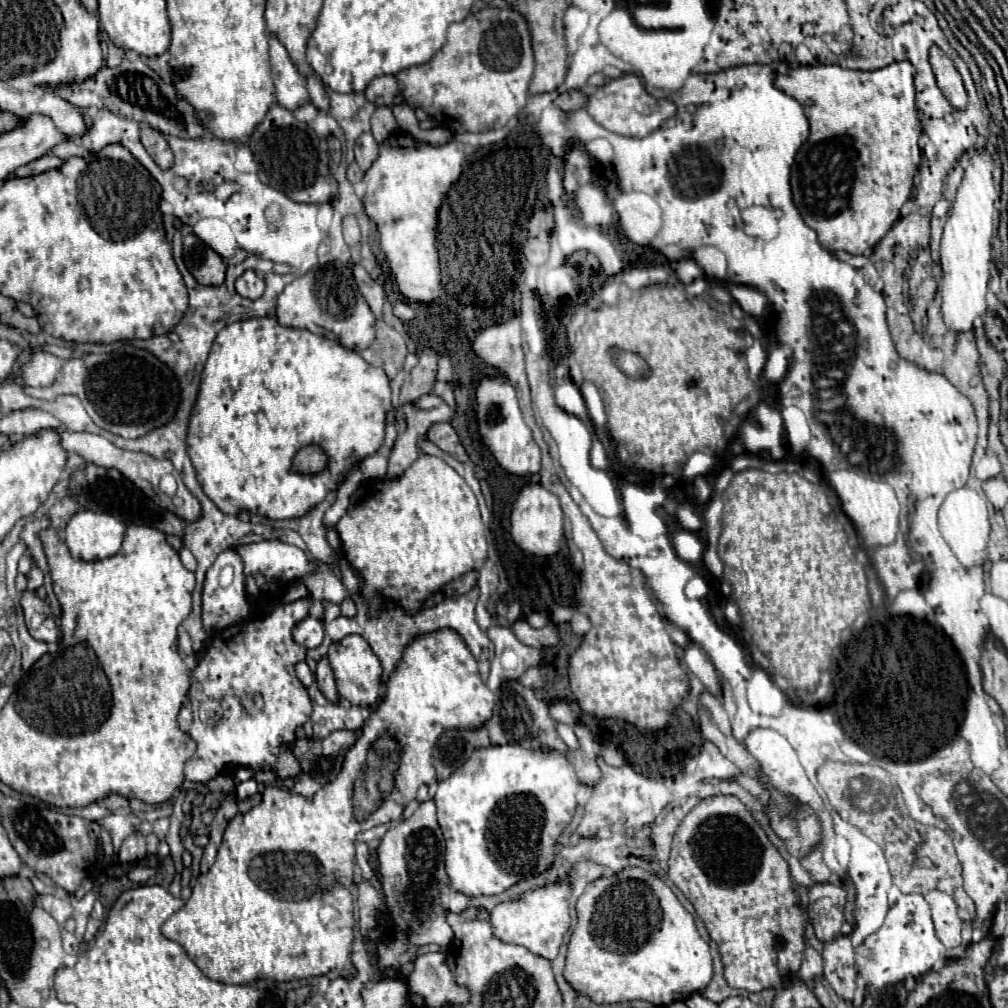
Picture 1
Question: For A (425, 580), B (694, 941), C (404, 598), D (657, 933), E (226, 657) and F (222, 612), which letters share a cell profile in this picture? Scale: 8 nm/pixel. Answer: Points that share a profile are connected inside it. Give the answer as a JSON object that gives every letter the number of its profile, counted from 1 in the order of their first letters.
{"A":1,"B":2,"C":1,"D":2,"E":3,"F":4}

